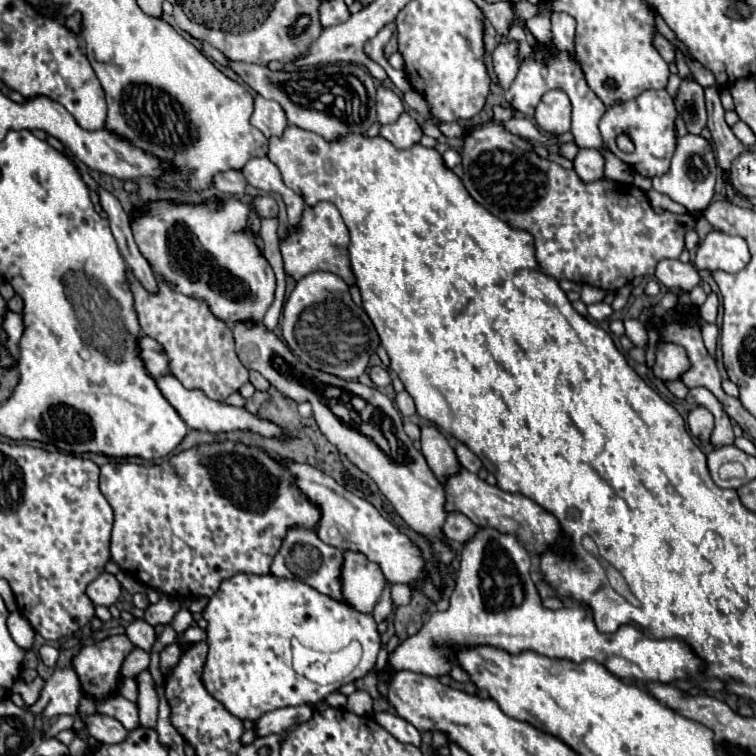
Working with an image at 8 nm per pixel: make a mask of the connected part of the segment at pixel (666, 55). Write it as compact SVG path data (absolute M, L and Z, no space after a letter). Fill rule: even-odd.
M654 32L654 48L660 52L660 56L666 60L666 62L674 62L674 46L658 32Z

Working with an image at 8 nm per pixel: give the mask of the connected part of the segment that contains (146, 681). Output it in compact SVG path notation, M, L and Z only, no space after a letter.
M148 670L140 672L138 676L138 708L140 708L140 724L142 726L156 726L158 718L158 694L154 688L154 680Z

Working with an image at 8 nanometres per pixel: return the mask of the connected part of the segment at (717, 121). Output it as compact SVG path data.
M708 86L708 88L704 88L704 94L706 94L706 108L708 108L708 130L712 132L712 140L716 146L716 158L718 158L720 168L724 168L728 172L732 160L738 154L742 154L746 148L732 134L730 126L724 120L724 108L720 104L718 88Z

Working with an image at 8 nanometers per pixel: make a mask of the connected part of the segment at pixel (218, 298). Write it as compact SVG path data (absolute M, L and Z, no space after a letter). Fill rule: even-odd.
M238 200L200 206L154 202L144 208L140 218L132 220L132 232L144 258L168 282L174 282L178 292L204 298L212 314L226 324L246 318L260 322L274 302L276 278L256 248L252 232L246 232L248 212L250 206Z

